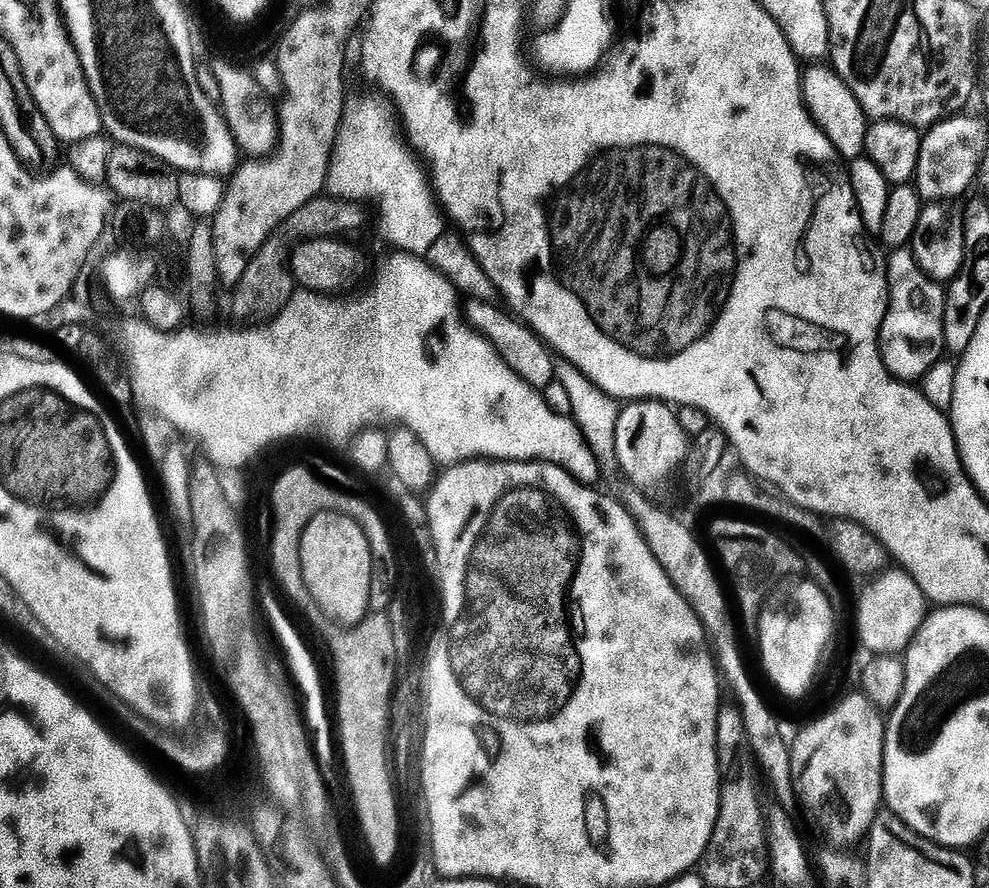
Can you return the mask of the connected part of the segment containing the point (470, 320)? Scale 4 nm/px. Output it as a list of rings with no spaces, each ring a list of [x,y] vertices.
[[[469,299],[467,303],[467,323],[495,346],[496,353],[506,362],[506,366],[510,366],[510,370],[518,373],[530,387],[542,390],[557,379],[558,364],[557,361],[552,361],[552,349],[527,324],[509,314],[503,307],[495,308],[496,304],[487,300]]]

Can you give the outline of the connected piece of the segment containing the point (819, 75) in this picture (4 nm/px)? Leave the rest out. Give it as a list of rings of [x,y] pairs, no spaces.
[[[812,66],[803,73],[802,87],[804,90],[804,104],[808,107],[808,113],[812,120],[824,133],[834,150],[845,161],[859,160],[865,155],[867,130],[870,125],[870,117],[862,110],[858,98],[842,82],[842,78],[836,75],[831,67]]]

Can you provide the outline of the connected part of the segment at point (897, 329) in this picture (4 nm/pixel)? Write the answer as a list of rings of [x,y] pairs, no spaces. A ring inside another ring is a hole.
[[[900,247],[887,257],[888,313],[880,327],[880,356],[888,373],[905,382],[923,381],[924,375],[945,355],[945,289],[921,270],[907,247]]]

